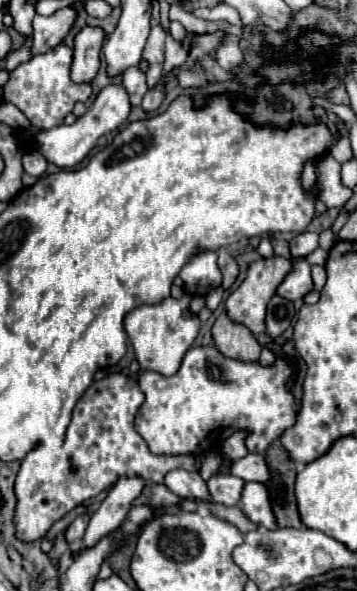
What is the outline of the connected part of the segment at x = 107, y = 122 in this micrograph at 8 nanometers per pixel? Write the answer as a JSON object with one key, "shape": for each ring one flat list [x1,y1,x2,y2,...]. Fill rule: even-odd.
{"shape":[[108,85,98,93,98,97,90,105,90,109,82,117,76,119,76,123,58,125,56,129,40,131,32,139,30,145,40,155,44,155,44,159,48,163,54,163,56,167,62,167,62,169,70,169,70,167,78,165,92,151,98,137,116,131,128,119,128,113,130,113,130,101,128,101,128,93,124,93,124,87,122,85]]}

